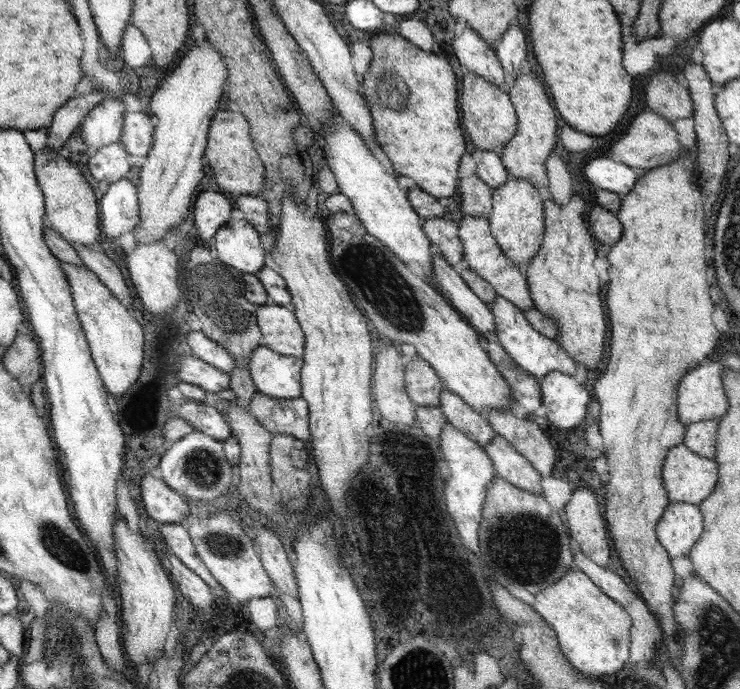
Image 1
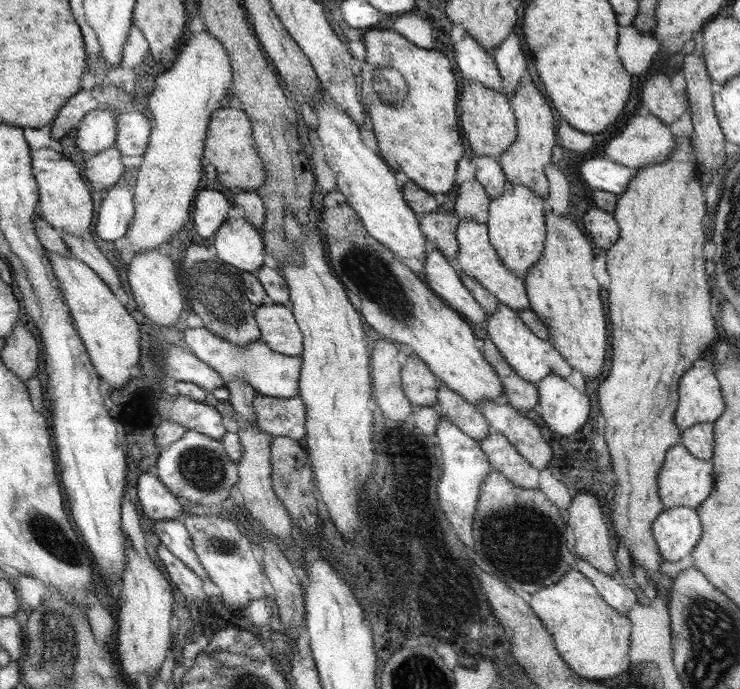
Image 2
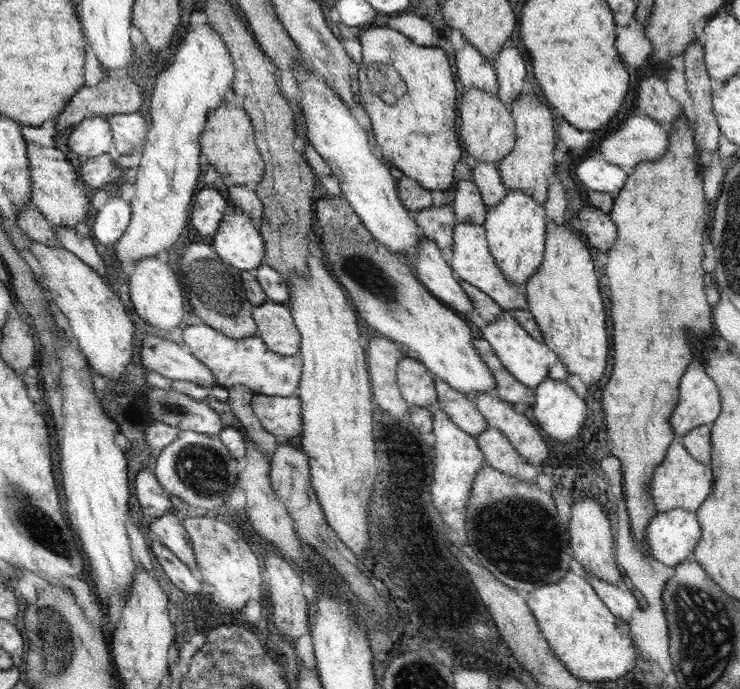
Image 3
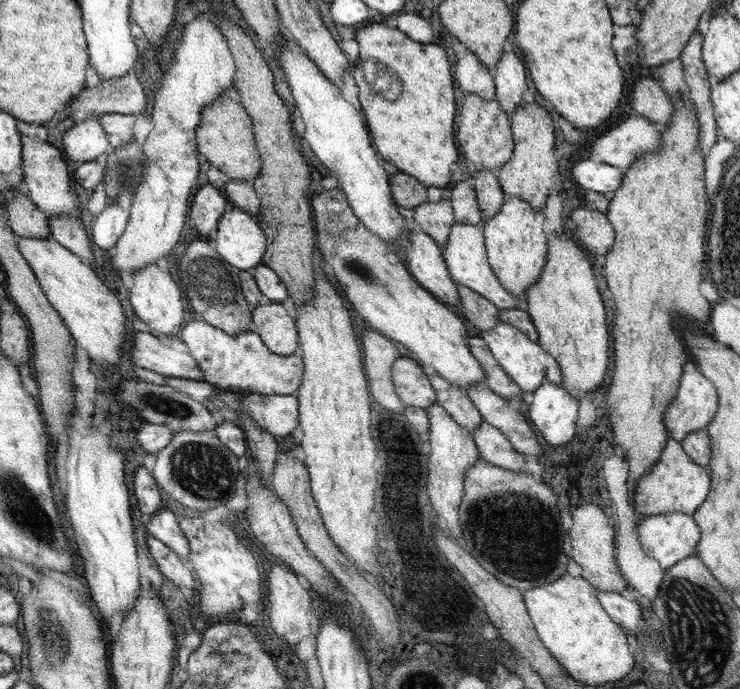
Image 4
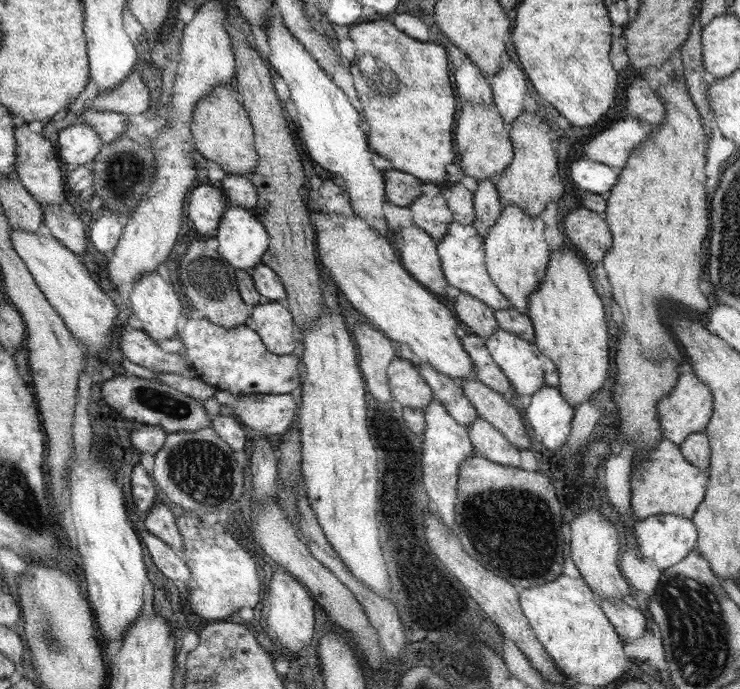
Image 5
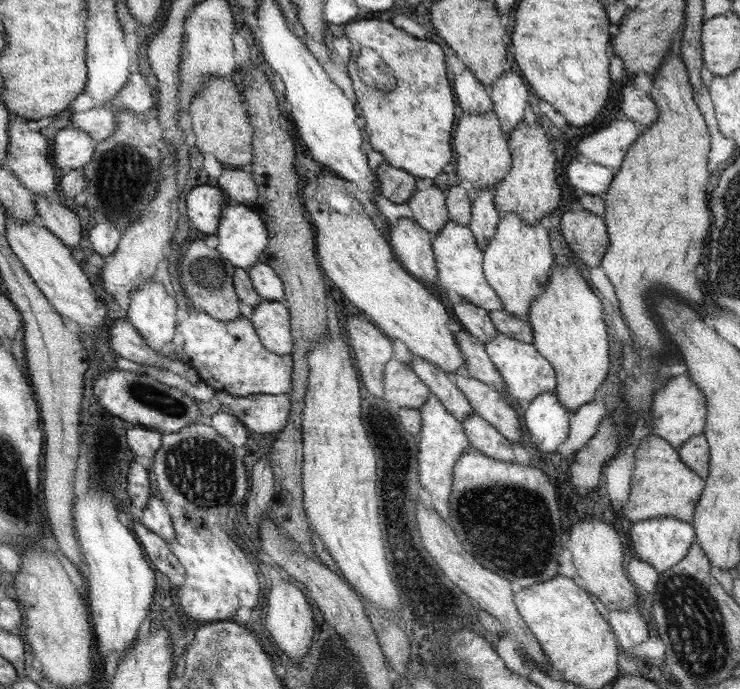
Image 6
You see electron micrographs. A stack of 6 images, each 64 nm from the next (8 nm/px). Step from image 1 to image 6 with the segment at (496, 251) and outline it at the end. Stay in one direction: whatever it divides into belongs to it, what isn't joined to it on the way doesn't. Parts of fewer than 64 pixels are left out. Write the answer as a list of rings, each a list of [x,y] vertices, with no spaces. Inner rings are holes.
[[[449,220],[433,238],[433,249],[438,262],[438,283],[455,297],[463,298],[474,306],[489,312],[503,308],[503,301],[494,287],[487,282],[483,266],[483,251],[480,250],[472,231],[463,224]]]

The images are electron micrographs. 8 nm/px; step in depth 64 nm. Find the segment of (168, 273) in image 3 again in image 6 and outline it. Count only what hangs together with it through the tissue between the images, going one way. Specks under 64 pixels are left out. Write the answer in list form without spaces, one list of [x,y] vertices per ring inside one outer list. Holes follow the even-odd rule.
[[[152,280],[131,292],[126,319],[143,335],[147,345],[152,350],[160,351],[174,338],[174,330],[176,330],[176,324],[178,324],[176,312],[178,312],[176,300],[172,296],[168,296],[168,292],[164,290],[162,284],[154,284]]]

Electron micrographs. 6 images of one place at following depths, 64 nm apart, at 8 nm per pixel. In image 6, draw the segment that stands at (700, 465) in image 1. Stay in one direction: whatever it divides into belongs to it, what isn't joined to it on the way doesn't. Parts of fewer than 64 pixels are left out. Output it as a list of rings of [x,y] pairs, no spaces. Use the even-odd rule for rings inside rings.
[[[656,435],[644,437],[634,456],[630,494],[627,501],[619,506],[625,518],[632,523],[656,517],[678,518],[692,523],[696,505],[706,488],[706,480],[702,475],[696,474],[682,461],[679,451],[667,439]]]

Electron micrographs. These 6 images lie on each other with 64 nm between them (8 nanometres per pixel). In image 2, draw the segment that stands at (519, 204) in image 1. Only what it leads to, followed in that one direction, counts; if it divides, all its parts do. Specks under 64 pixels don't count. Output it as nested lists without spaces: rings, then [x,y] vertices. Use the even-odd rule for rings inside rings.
[[[512,185],[502,196],[491,199],[487,226],[490,241],[499,252],[500,260],[519,278],[524,279],[531,268],[543,257],[546,248],[546,229],[544,224],[544,199],[531,188]]]

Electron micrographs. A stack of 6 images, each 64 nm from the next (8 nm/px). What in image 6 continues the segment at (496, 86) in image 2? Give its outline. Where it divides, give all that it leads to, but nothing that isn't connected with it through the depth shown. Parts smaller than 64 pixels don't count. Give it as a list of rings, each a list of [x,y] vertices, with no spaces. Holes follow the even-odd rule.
[[[466,65],[460,75],[453,77],[453,82],[462,112],[484,115],[494,110],[495,103],[490,97],[489,87],[475,77],[470,67]]]

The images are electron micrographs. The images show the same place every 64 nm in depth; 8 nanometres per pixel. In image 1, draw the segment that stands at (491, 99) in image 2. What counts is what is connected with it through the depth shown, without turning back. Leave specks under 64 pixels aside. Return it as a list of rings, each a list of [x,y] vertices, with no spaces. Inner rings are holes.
[[[474,72],[462,76],[463,82],[463,128],[472,139],[474,149],[482,151],[502,150],[514,138],[517,115],[510,100],[507,87],[496,86]]]

